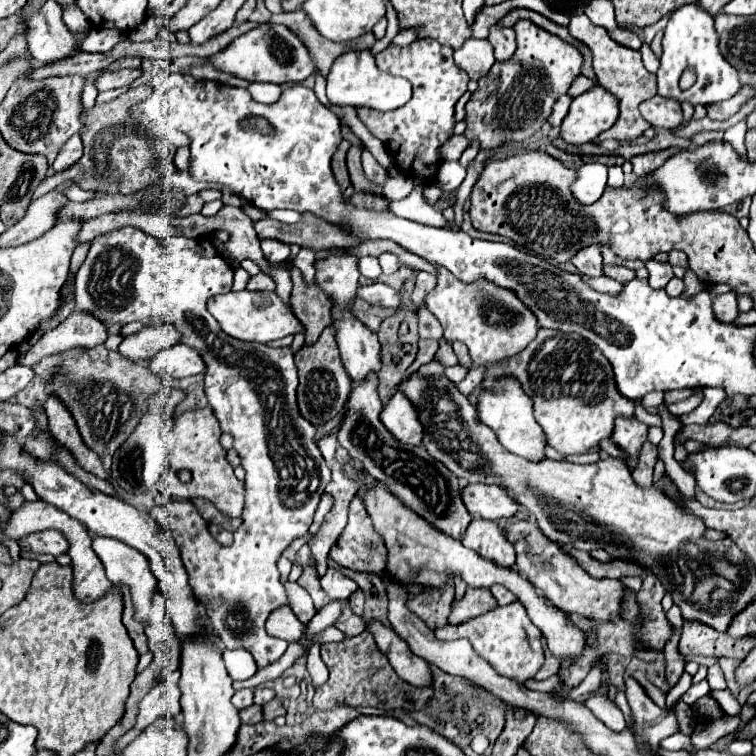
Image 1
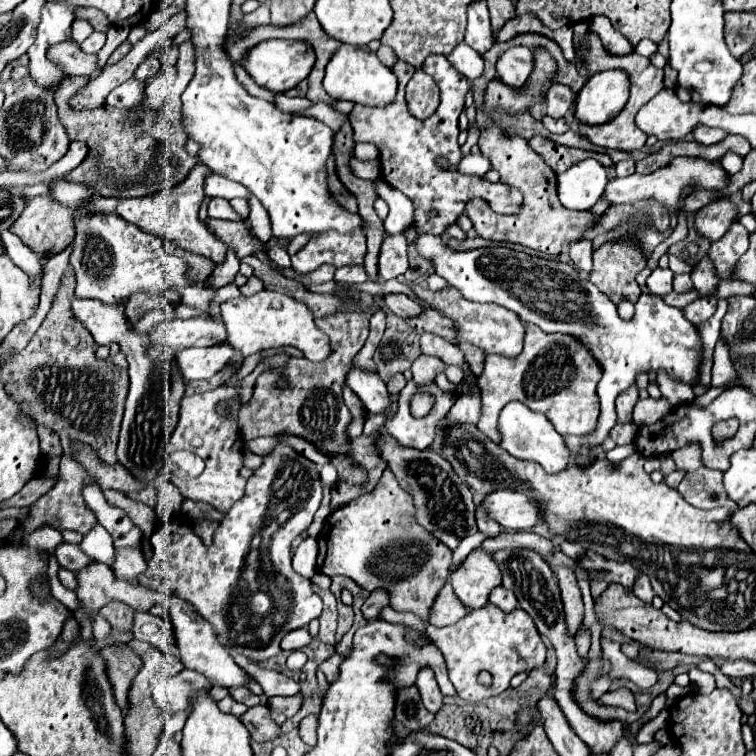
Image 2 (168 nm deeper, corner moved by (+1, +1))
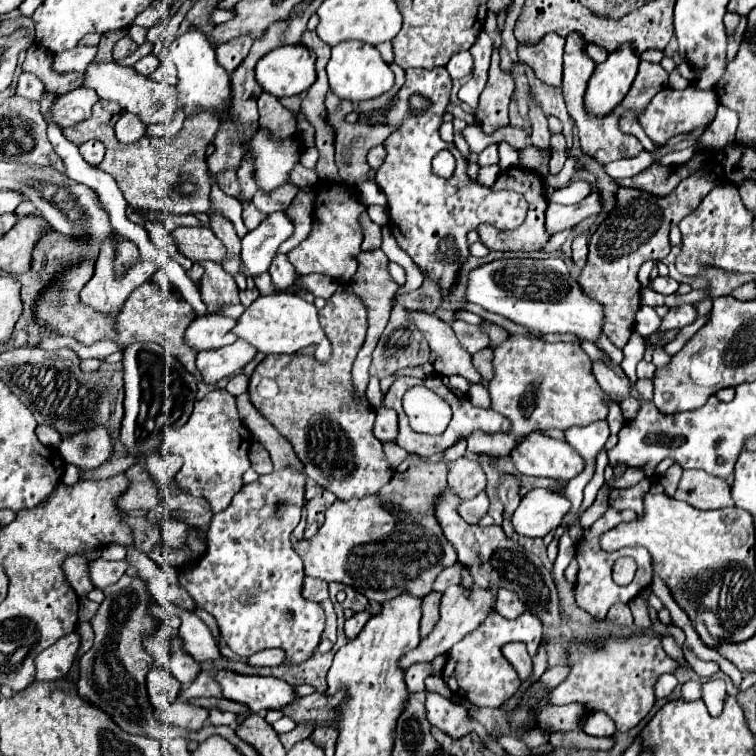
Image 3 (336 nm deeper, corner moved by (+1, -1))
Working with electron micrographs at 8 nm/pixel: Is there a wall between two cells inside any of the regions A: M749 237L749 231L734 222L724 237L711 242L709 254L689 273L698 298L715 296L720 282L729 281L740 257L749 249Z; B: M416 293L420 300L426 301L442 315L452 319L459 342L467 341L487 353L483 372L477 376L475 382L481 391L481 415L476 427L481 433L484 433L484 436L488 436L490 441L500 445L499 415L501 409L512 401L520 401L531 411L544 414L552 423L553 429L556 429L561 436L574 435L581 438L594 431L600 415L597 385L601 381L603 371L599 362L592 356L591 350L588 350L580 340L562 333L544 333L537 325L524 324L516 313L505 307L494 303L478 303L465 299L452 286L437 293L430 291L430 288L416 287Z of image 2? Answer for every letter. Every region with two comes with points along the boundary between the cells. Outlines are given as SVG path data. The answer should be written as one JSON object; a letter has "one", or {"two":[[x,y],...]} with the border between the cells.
{"A":{"two":[[709,254],[716,272],[723,278]]},"B":{"two":[[525,324],[523,345],[515,356],[508,357],[496,353],[487,354]]}}

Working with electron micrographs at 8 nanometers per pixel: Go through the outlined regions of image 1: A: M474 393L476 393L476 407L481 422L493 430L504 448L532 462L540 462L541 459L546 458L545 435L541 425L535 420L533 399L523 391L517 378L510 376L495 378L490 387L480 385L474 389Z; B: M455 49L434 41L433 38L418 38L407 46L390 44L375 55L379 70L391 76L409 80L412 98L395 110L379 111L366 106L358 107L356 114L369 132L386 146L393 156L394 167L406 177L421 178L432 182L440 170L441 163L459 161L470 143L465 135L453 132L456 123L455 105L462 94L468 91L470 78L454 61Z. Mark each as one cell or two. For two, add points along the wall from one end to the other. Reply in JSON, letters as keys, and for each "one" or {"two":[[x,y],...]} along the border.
{"A":"one","B":{"two":[[454,133],[437,149],[439,158],[442,161]]}}

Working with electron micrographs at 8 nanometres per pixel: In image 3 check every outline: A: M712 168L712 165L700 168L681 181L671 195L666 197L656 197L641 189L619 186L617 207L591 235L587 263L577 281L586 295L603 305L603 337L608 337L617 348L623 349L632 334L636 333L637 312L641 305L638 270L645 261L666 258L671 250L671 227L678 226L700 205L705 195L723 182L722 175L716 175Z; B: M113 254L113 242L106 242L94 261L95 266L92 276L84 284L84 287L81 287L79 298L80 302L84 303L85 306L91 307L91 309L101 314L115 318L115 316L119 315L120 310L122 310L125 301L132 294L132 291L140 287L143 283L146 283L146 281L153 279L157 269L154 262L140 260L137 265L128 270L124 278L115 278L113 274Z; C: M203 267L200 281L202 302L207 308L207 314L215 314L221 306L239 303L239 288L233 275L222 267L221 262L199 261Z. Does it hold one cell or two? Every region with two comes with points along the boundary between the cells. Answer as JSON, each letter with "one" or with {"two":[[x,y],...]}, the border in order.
{"A":"one","B":"one","C":"one"}

